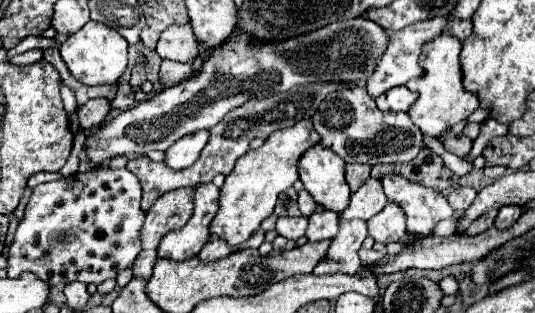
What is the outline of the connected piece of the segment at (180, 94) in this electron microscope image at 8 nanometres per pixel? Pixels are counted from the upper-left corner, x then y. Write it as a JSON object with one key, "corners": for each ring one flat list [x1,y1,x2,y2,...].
{"corners":[[363,16,333,22,305,36,277,44,259,44,243,34,237,34,227,46,217,48,203,60,199,74,193,76,193,80,183,80,161,90,151,100,127,108,111,122,91,132,85,140,87,158,95,166,101,166,115,156,167,150,179,138,215,126,227,112,245,104,247,100,279,94,297,84,335,80,363,86,371,78,377,60,385,54,387,42,387,32]]}

